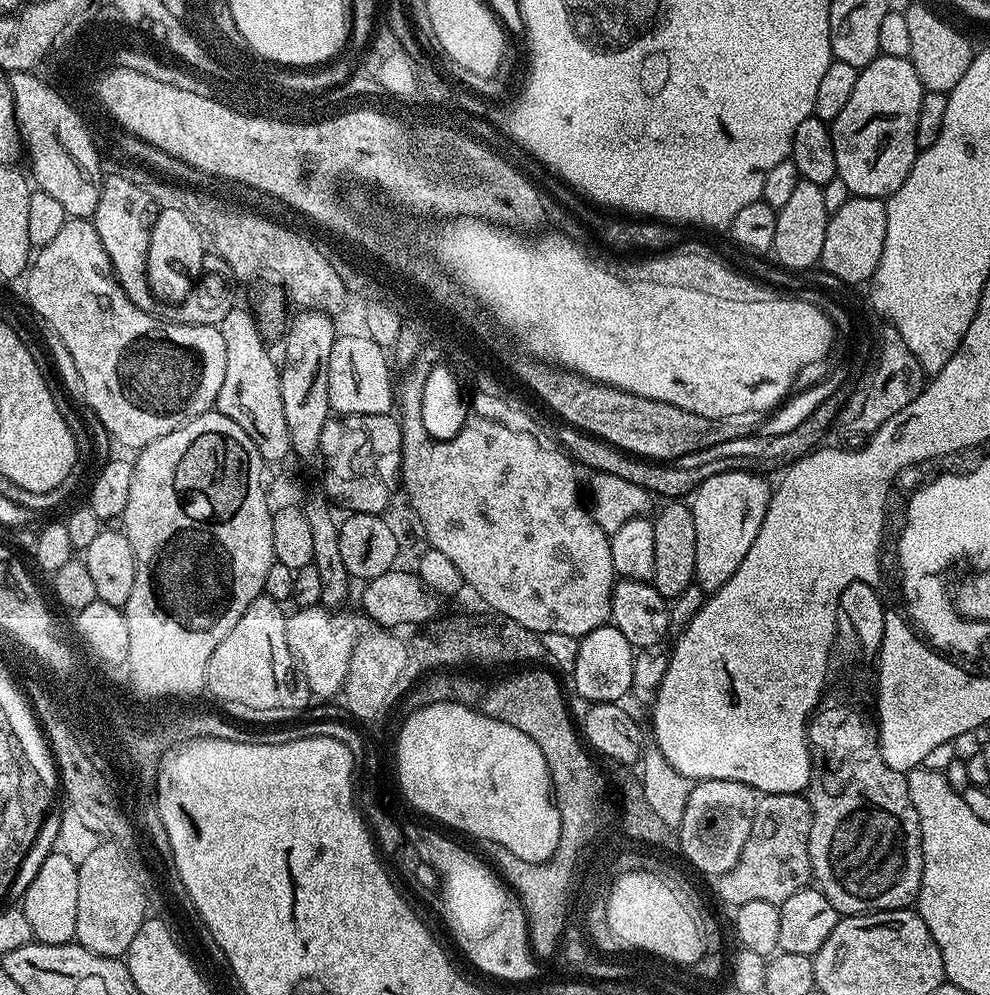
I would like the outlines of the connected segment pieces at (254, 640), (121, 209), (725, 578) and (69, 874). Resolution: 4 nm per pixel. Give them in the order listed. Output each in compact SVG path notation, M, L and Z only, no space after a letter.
M261 594L246 610L246 614L242 614L242 618L238 618L238 626L234 626L234 630L230 630L230 634L226 634L226 638L222 638L222 642L218 642L214 654L210 654L206 681L207 691L209 693L212 691L213 698L221 700L234 715L241 716L241 718L236 717L241 721L288 722L292 720L291 716L298 715L307 706L308 700L313 699L306 678L300 673L296 659L288 649L286 642L288 616L280 608L283 608L281 601L271 600L270 597Z
M119 174L105 175L100 186L98 206L94 210L91 222L102 238L102 246L112 263L112 270L126 298L142 310L153 314L159 313L162 304L156 299L148 285L147 254L150 246L153 213L148 213L150 199L140 186L130 182Z
M723 472L706 478L706 482L691 493L690 507L696 531L695 583L700 584L705 593L715 594L719 588L728 587L734 570L738 570L742 558L746 558L746 550L750 550L754 538L758 538L774 491L773 485L764 480L767 479L755 472Z
M52 851L42 862L30 890L22 901L26 922L30 922L33 937L42 944L71 944L76 940L78 922L78 864L65 854Z

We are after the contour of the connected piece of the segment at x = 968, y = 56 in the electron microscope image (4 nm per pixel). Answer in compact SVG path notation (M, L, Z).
M920 4L906 8L904 17L906 31L910 33L910 59L922 86L930 92L951 92L954 86L958 86L962 74L966 74L966 66L970 66L974 55L971 42L958 29L951 28Z

